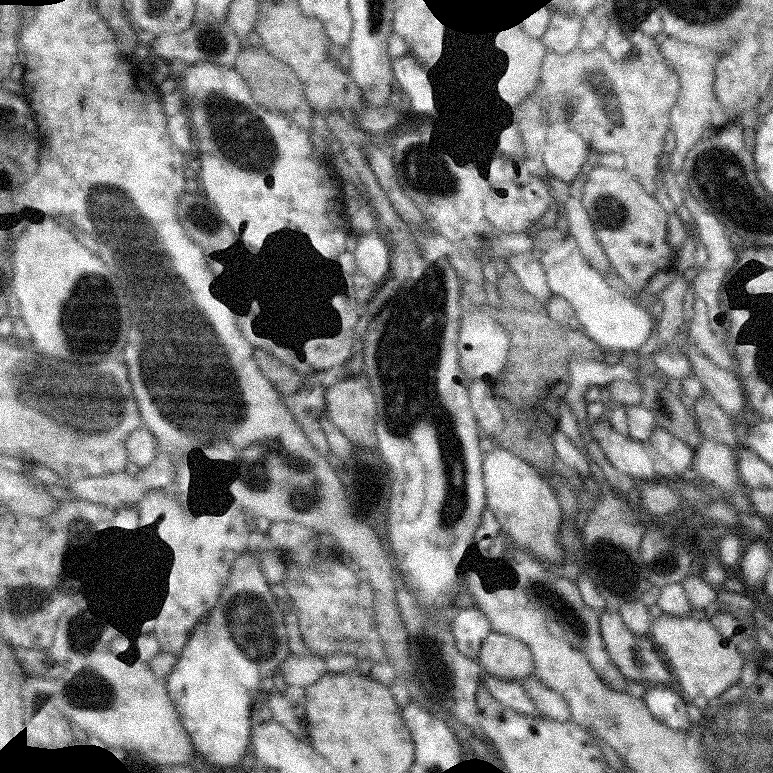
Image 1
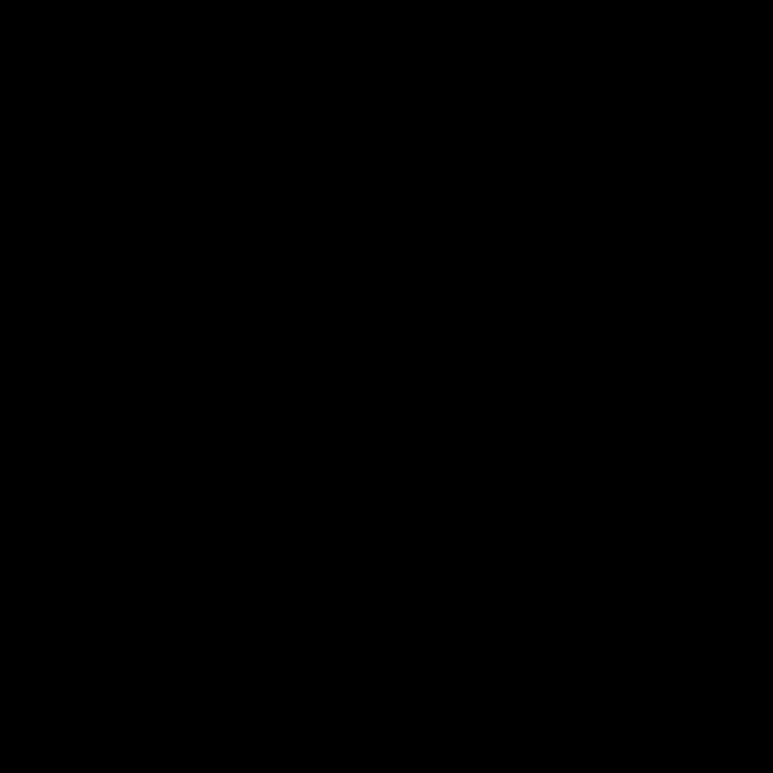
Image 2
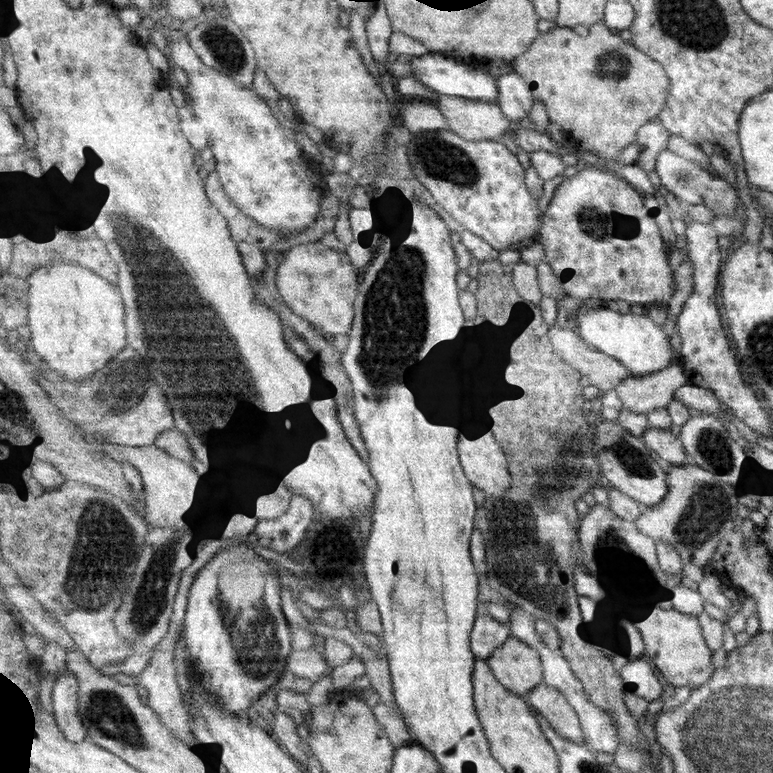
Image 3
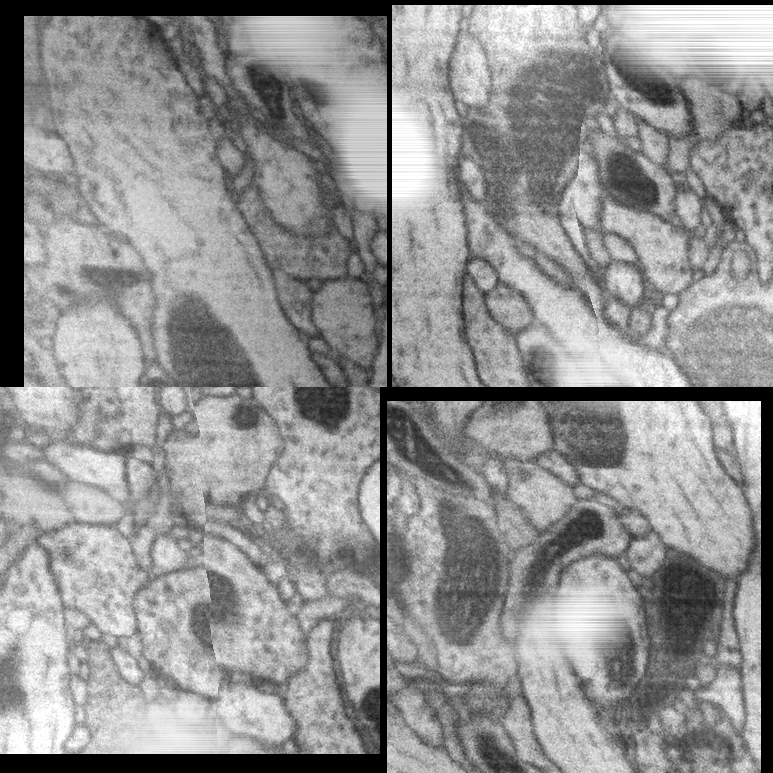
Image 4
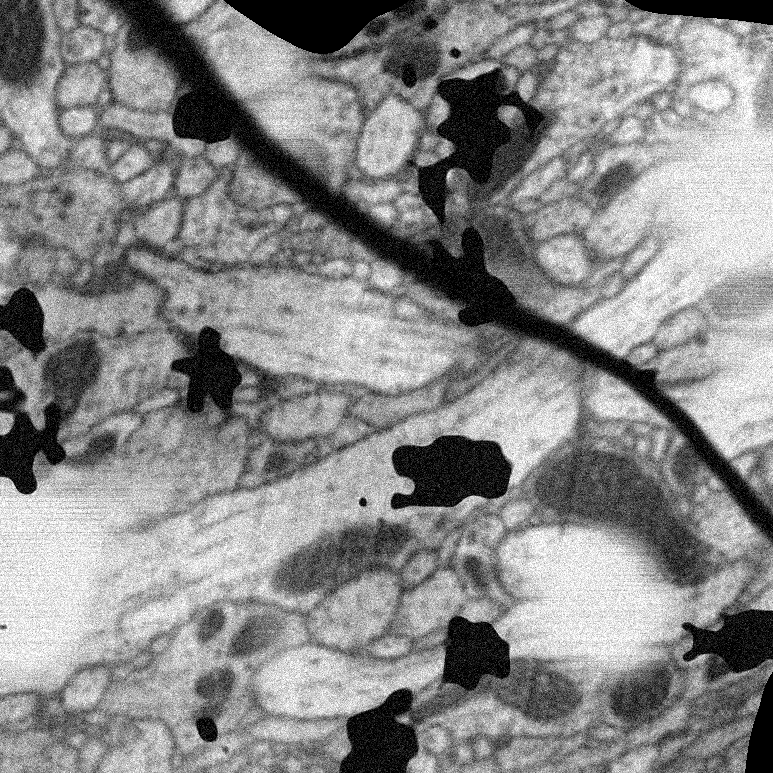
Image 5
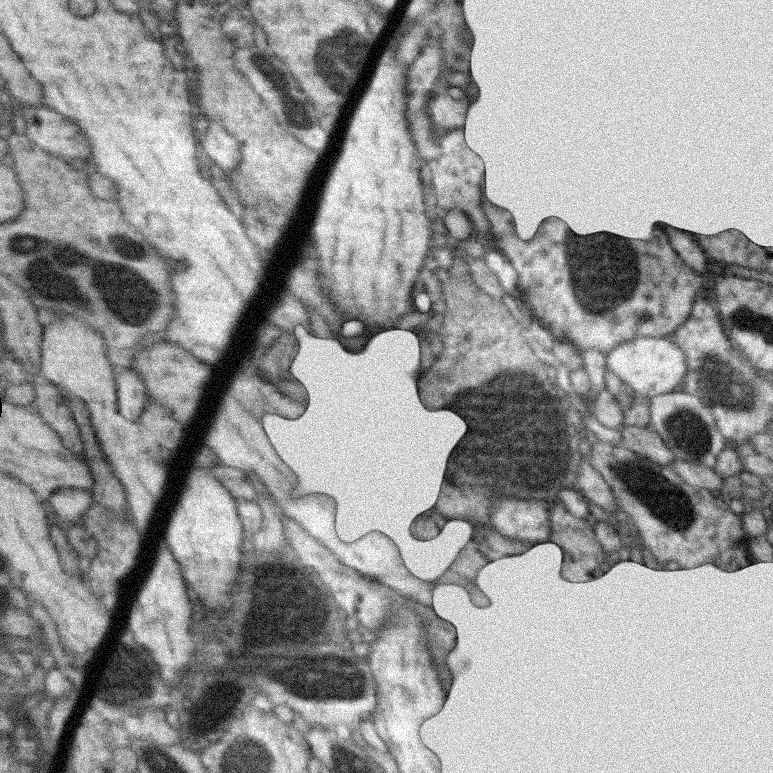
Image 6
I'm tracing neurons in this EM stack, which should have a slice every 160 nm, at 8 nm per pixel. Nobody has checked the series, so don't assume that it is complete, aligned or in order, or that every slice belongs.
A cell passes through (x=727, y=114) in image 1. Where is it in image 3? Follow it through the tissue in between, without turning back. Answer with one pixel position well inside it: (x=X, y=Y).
(x=654, y=137)

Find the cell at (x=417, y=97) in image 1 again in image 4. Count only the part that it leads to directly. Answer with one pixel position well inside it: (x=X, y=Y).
(x=108, y=471)

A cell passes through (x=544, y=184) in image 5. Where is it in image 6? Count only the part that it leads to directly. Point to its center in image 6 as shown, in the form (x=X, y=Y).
(x=596, y=488)

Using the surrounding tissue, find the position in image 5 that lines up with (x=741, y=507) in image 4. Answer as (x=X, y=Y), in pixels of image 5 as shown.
(x=490, y=397)

